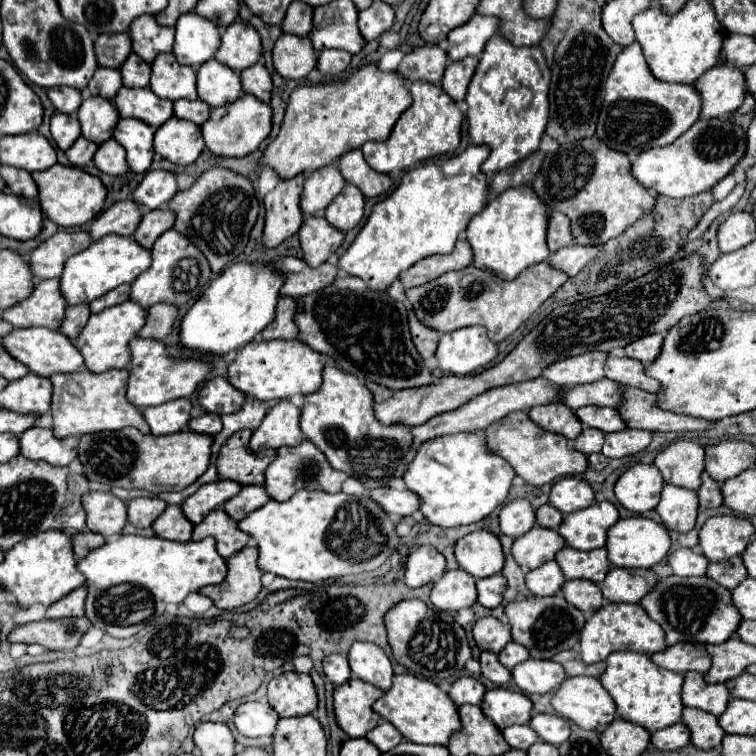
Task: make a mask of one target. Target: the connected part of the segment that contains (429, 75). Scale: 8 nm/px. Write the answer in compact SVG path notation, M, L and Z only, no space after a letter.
M424 45L408 53L400 61L396 73L402 75L406 81L410 79L410 81L440 83L446 63L448 63L448 57L438 45Z

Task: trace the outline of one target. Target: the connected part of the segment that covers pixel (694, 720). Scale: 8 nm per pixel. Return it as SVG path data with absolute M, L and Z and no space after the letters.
M684 709L684 721L690 729L690 741L698 749L714 749L722 745L722 737L726 735L724 729L720 729L718 719L702 709Z

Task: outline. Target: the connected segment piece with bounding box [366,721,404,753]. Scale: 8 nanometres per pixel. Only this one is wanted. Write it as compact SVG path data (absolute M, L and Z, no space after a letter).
M380 721L380 725L378 725L376 729L372 729L372 731L366 735L366 739L372 741L372 743L384 753L384 751L394 749L404 737L402 737L402 733L400 733L392 723Z

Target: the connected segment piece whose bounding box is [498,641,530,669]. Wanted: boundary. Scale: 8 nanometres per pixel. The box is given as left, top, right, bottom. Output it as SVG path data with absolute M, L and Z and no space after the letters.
M508 643L506 647L504 647L504 651L498 655L498 659L500 659L500 663L504 665L504 667L508 667L508 669L512 669L514 665L518 665L518 663L522 663L524 659L528 659L530 657L530 653L528 653L528 649L524 649L524 647L520 647L518 643Z

